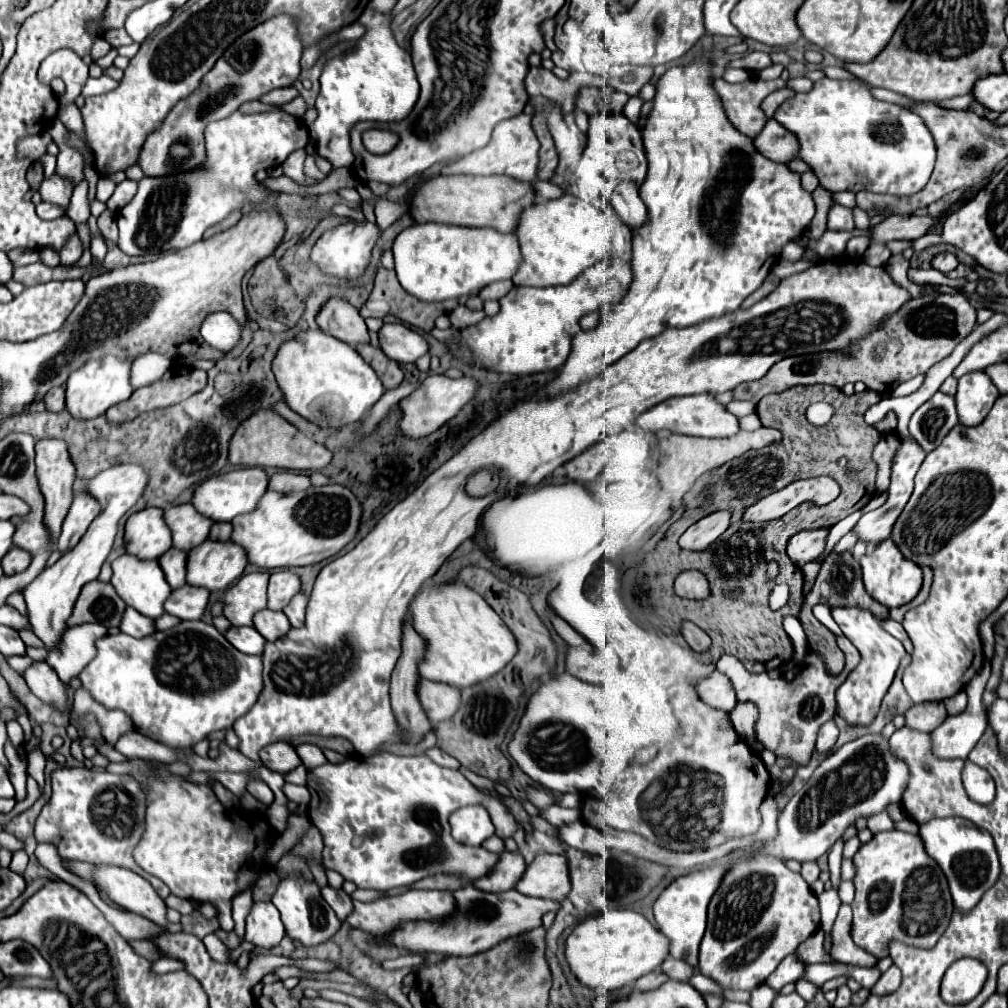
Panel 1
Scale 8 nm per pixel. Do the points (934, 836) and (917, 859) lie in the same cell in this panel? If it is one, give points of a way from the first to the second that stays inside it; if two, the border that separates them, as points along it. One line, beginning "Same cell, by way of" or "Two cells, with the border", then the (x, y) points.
Two cells, with the border (920, 834), (927, 853), (939, 864), (947, 878), (952, 900), (954, 901), (954, 908)

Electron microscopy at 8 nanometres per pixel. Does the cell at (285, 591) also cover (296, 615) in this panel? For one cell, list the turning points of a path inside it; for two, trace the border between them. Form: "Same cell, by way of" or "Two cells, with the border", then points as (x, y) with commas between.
Two cells, with the border (282, 611), (291, 602), (291, 599), (293, 599), (293, 597), (295, 597), (295, 595), (298, 595), (300, 592)

